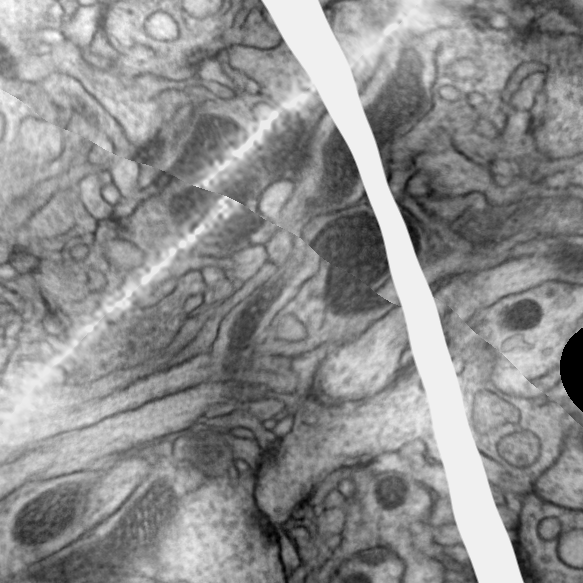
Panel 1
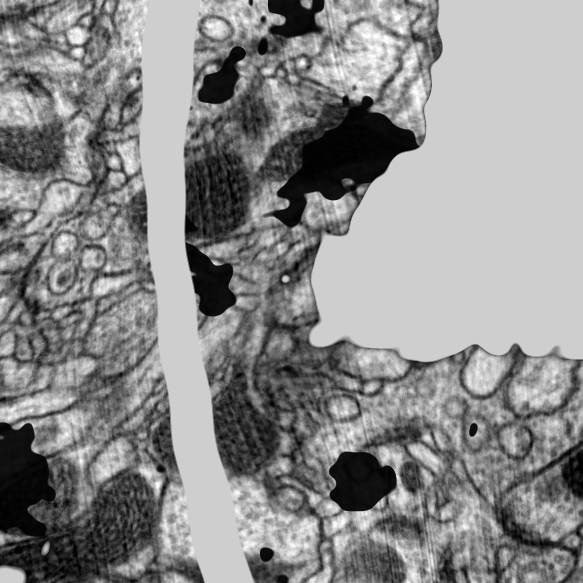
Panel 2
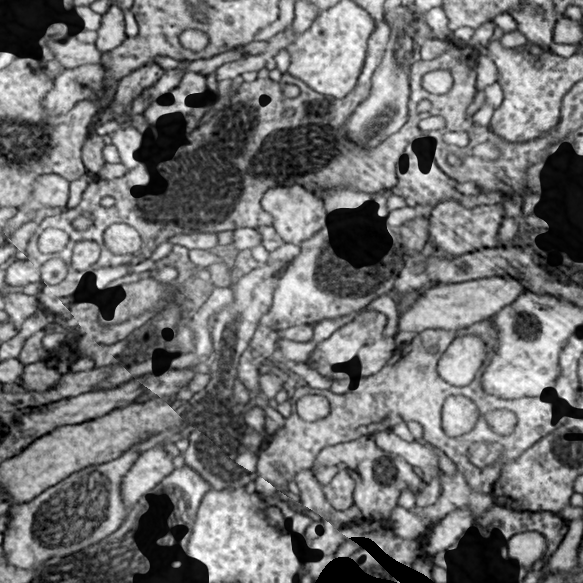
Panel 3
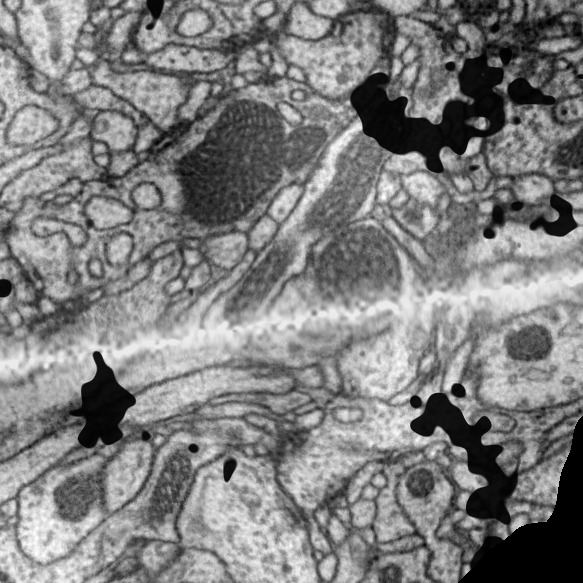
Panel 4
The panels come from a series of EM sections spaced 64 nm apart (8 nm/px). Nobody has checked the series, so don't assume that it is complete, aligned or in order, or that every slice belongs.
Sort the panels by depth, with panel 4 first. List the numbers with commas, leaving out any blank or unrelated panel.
4, 1, 3, 2

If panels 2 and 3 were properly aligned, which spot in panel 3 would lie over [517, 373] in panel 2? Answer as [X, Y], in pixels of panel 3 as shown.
[497, 361]

